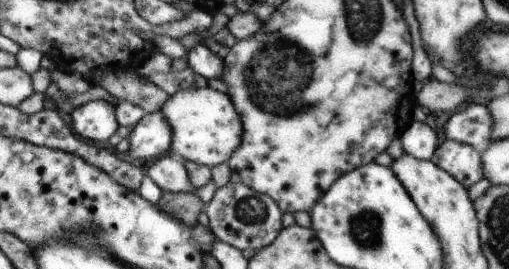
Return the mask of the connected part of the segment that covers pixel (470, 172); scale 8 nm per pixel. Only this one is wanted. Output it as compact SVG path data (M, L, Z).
M443 140L435 148L430 161L445 170L466 189L479 182L483 176L480 153L468 144Z

